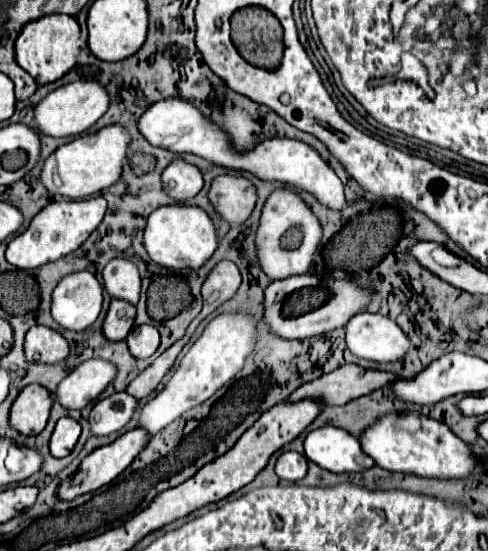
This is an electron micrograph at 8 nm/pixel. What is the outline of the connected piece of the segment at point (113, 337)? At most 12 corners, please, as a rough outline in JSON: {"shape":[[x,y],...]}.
{"shape":[[112,300],[102,324],[110,342],[132,330],[136,308]]}

